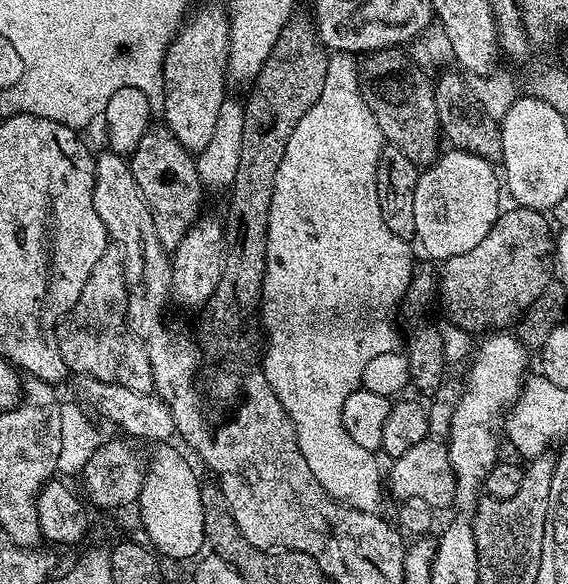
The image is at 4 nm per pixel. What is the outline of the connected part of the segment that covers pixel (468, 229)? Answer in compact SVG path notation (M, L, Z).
M448 149L419 174L413 193L414 233L428 256L445 261L466 253L493 227L500 214L500 175L493 167L489 160L475 154Z

